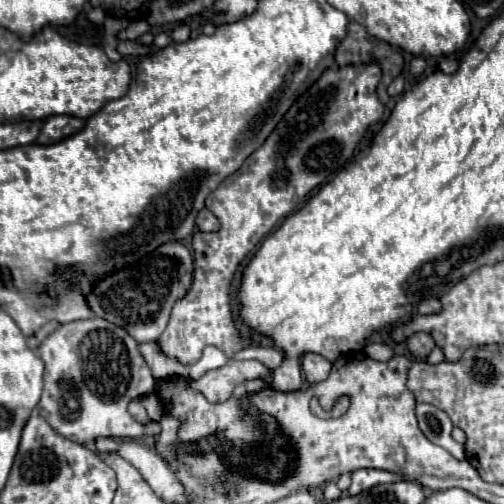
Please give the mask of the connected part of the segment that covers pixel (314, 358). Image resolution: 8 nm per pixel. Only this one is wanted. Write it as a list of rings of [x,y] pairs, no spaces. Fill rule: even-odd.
[[[316,353],[304,355],[302,373],[304,373],[304,377],[306,377],[306,381],[308,381],[310,385],[324,381],[324,379],[330,375],[330,367],[332,367],[332,363],[326,361],[324,357],[316,355]]]

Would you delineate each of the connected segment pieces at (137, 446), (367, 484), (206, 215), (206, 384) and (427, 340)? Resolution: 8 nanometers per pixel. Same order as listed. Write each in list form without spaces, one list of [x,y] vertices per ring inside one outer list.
[[[157,436],[147,437],[141,440],[114,441],[112,437],[98,437],[96,449],[100,453],[118,453],[128,463],[136,465],[148,485],[154,489],[156,495],[160,495],[168,503],[186,503],[184,487],[176,481],[176,477],[170,473],[168,462],[164,461],[155,451]]]
[[[358,469],[352,473],[352,485],[350,485],[350,495],[358,495],[374,485],[380,483],[398,483],[404,477],[392,471],[382,471],[382,469]]]
[[[202,209],[196,217],[196,223],[200,227],[200,231],[204,233],[212,233],[212,231],[218,231],[220,229],[220,221],[208,211],[208,209]]]
[[[230,361],[220,369],[204,373],[200,379],[188,381],[188,385],[202,393],[210,403],[226,401],[232,389],[246,379],[262,379],[268,369],[260,361]]]
[[[414,333],[408,337],[408,349],[418,357],[418,359],[426,359],[430,355],[430,351],[434,349],[434,339],[430,333]]]

